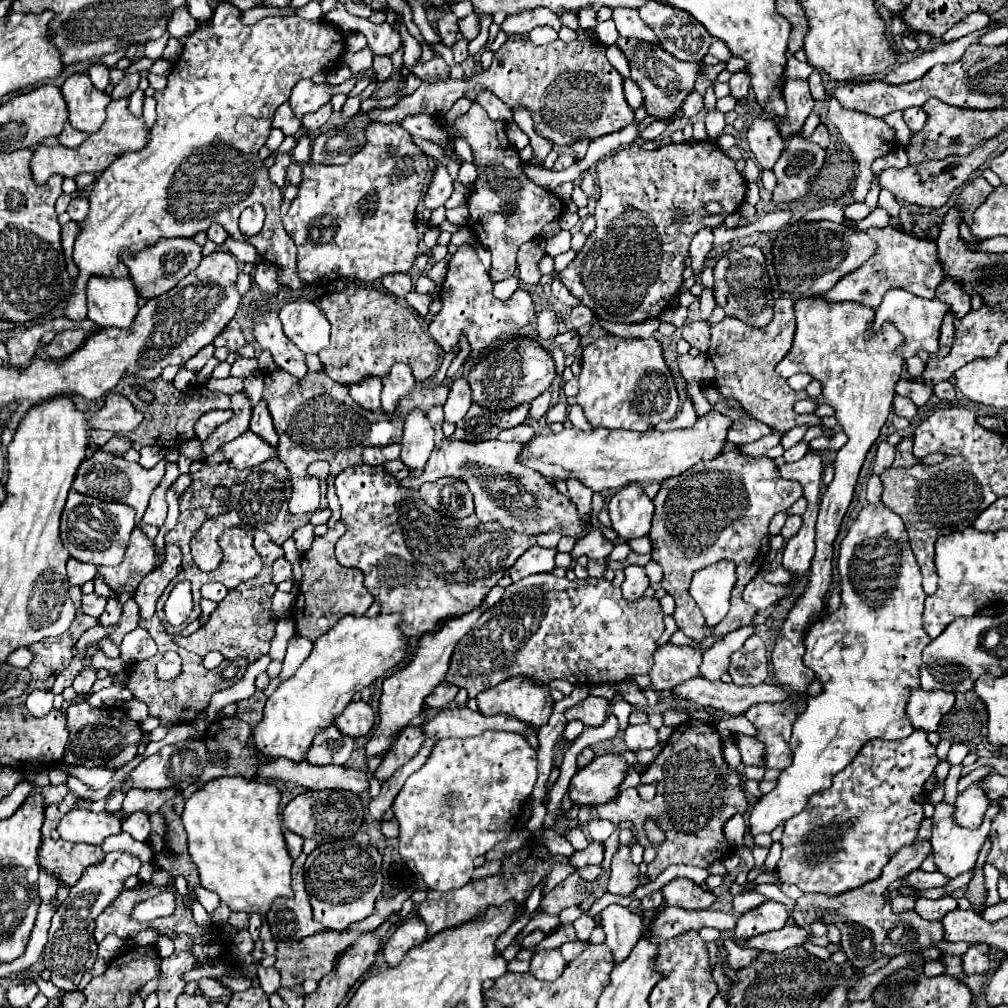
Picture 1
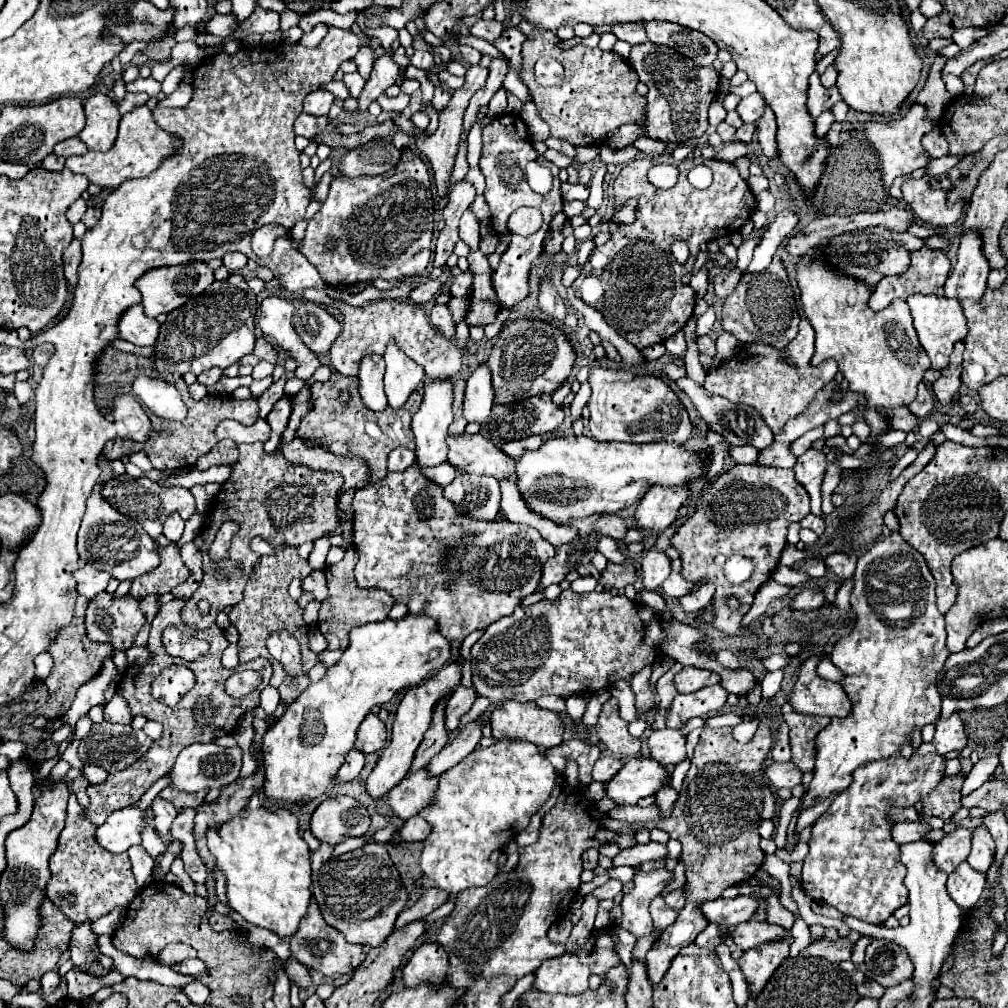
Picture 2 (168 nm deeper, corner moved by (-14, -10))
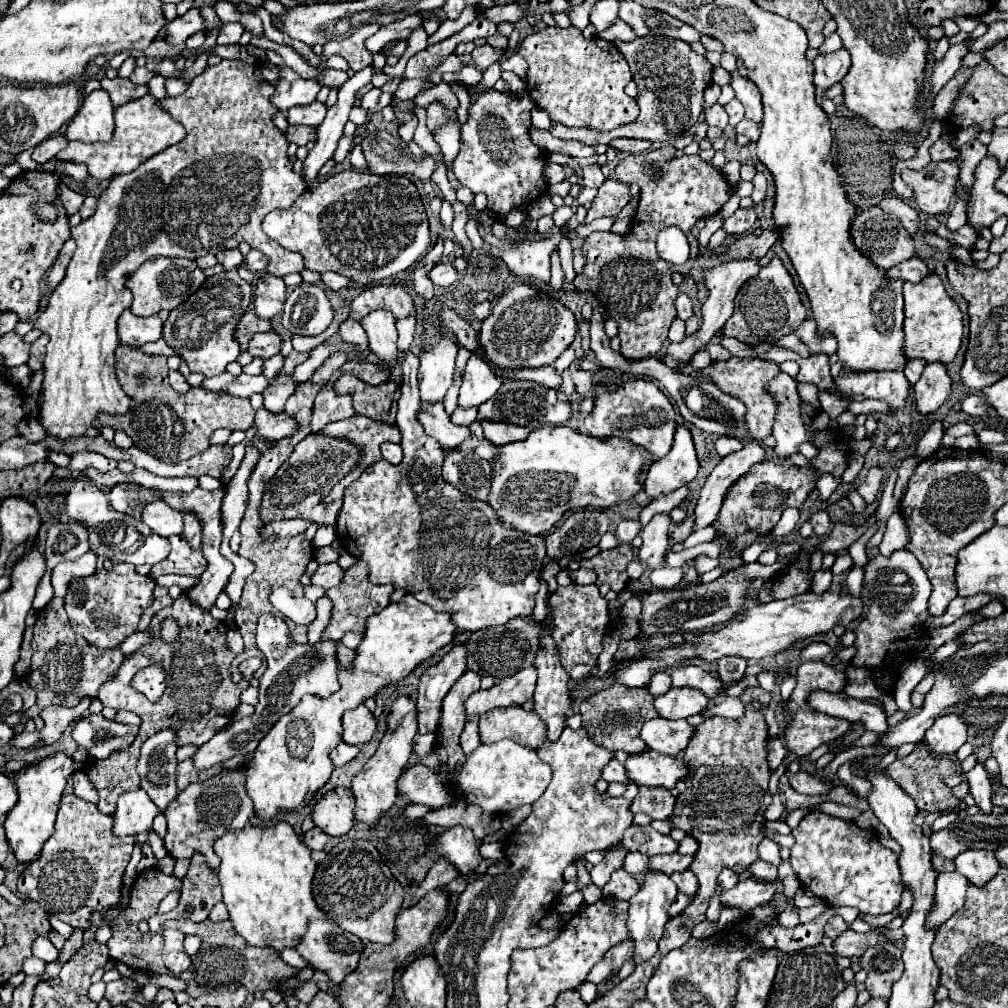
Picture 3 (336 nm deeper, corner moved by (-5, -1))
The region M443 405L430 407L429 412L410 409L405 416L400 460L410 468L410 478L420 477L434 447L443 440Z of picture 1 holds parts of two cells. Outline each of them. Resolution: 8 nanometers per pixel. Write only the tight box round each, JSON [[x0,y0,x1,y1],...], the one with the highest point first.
[[427,405,444,447],[400,409,434,478]]

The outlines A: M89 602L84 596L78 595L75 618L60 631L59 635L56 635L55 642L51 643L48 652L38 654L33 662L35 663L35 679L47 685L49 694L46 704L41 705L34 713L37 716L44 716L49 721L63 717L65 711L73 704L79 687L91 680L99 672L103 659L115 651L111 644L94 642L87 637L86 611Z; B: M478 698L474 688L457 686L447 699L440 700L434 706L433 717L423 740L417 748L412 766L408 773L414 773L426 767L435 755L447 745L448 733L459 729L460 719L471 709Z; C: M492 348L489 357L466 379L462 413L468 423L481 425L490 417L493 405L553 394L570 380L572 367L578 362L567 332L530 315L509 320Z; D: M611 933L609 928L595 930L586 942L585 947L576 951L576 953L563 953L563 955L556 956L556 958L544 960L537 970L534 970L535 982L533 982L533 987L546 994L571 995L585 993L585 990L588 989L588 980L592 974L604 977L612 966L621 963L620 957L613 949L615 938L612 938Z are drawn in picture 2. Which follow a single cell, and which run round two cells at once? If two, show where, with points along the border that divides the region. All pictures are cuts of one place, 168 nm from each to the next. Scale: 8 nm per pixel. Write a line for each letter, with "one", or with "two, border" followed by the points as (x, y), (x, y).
A: two, border (48, 651), (52, 657), (53, 664), (44, 681)
B: two, border (447, 699), (444, 703), (443, 715), (448, 732)
C: two, border (484, 361), (490, 372), (494, 404)
D: one

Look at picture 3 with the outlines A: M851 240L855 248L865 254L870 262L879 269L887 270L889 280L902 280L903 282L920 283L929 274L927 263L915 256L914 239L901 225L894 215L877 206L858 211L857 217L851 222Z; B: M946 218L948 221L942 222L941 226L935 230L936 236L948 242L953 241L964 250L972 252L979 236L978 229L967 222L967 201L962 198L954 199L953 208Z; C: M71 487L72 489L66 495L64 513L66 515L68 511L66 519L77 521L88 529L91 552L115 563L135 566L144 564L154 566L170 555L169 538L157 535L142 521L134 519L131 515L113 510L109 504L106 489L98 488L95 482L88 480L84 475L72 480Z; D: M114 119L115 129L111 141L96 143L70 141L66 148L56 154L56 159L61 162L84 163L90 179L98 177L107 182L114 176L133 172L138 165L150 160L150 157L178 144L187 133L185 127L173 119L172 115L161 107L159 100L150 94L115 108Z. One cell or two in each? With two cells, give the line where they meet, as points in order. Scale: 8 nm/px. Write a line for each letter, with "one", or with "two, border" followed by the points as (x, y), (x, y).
A: two, border (914, 256), (912, 255), (902, 262), (894, 264), (887, 270)
B: two, border (944, 222), (944, 225), (950, 231), (954, 231), (960, 226), (967, 224)
C: one
D: one

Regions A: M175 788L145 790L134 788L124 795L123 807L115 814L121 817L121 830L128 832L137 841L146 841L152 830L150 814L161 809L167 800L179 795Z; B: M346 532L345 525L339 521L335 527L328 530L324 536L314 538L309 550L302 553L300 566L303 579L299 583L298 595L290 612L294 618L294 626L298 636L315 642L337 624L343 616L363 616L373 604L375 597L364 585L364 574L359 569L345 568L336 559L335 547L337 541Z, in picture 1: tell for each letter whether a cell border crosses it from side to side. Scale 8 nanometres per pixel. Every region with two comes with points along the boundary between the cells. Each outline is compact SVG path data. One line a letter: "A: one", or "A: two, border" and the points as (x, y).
A: two, border (149, 814), (146, 811), (137, 810), (122, 819)
B: one

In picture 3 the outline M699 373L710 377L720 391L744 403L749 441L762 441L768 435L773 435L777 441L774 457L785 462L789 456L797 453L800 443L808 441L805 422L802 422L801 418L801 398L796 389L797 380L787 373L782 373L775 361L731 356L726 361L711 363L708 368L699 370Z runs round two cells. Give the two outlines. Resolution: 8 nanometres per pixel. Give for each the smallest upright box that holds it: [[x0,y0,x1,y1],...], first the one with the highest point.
[[699,356,781,441],[765,372,808,462]]

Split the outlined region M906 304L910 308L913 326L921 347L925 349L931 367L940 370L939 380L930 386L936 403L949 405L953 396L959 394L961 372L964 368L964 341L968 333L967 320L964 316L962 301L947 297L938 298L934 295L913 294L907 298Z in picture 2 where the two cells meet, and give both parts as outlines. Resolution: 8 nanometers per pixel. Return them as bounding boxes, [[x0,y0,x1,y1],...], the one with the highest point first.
[[906,294,968,370],[930,341,964,406]]

